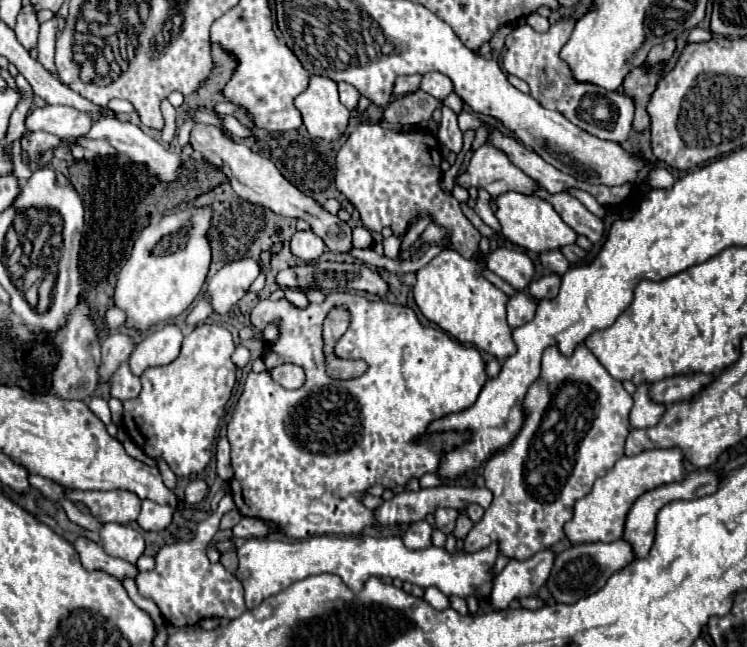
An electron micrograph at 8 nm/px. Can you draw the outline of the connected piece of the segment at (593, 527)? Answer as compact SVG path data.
M652 449L632 457L622 457L616 465L600 479L596 479L592 491L578 499L574 505L574 517L564 525L566 539L570 543L588 541L616 541L624 533L624 519L632 503L646 491L660 487L662 483L674 483L684 477L684 457L678 449Z

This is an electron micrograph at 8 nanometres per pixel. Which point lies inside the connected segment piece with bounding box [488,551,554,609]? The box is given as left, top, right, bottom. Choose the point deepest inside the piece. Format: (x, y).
(519, 579)

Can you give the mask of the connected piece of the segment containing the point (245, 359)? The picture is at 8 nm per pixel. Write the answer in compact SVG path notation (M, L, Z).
M238 345L231 358L238 368L243 368L250 361L250 352L242 345Z

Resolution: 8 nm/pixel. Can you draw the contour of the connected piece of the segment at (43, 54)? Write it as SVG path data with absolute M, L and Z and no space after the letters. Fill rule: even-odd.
M52 17L50 21L40 25L40 37L38 37L38 61L56 75L54 69L54 43L56 43L56 31L58 31L58 17Z

